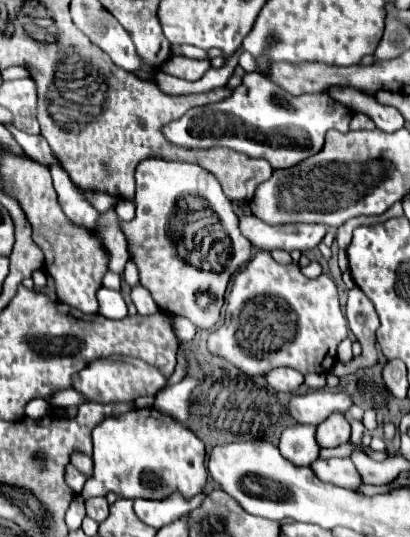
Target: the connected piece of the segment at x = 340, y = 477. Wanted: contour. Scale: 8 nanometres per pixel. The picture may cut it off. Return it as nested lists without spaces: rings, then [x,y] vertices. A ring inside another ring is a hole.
[[[318,458],[316,462],[310,464],[310,468],[314,470],[314,474],[320,480],[336,484],[336,486],[342,486],[342,488],[356,490],[362,484],[360,474],[354,468],[350,458],[328,458],[328,460]]]

